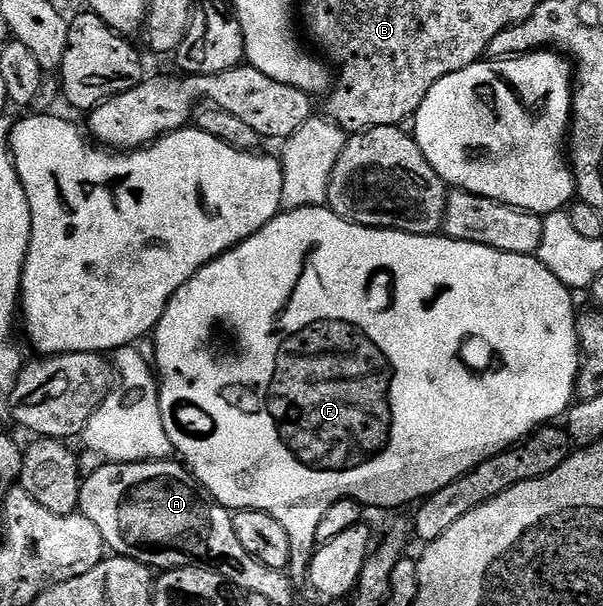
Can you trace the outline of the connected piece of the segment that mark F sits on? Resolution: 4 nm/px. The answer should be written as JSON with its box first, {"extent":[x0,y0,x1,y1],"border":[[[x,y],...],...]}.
{"extent":[153,206,581,576],"border":[[[310,206],[300,210],[280,212],[273,221],[265,224],[265,228],[261,228],[249,240],[235,246],[228,254],[222,254],[205,268],[201,268],[201,272],[197,272],[192,276],[167,301],[165,312],[153,331],[153,339],[155,338],[153,366],[157,371],[159,384],[161,424],[165,428],[165,436],[169,436],[172,451],[182,459],[187,469],[199,481],[199,485],[220,506],[225,506],[232,512],[237,510],[260,510],[269,516],[273,516],[273,520],[277,520],[277,524],[281,524],[281,528],[285,528],[285,533],[289,535],[289,548],[291,549],[290,573],[303,576],[306,575],[307,566],[311,563],[311,556],[317,549],[317,528],[321,524],[321,516],[325,516],[326,510],[332,504],[337,504],[337,500],[351,498],[354,502],[360,503],[367,508],[370,508],[370,506],[403,506],[406,502],[418,503],[420,500],[429,497],[433,492],[445,488],[445,484],[457,480],[465,472],[477,468],[477,464],[481,464],[485,460],[497,456],[501,451],[522,442],[528,434],[535,433],[540,426],[554,423],[566,415],[576,401],[575,381],[579,375],[579,359],[581,357],[577,309],[575,310],[575,302],[571,298],[574,297],[569,287],[561,284],[561,280],[557,280],[557,276],[553,276],[553,272],[549,272],[549,268],[545,268],[545,264],[541,264],[538,257],[530,254],[510,254],[481,244],[458,242],[452,238],[434,234],[406,234],[400,230],[376,230],[374,226],[356,226],[354,222],[337,216],[327,206]]]}

